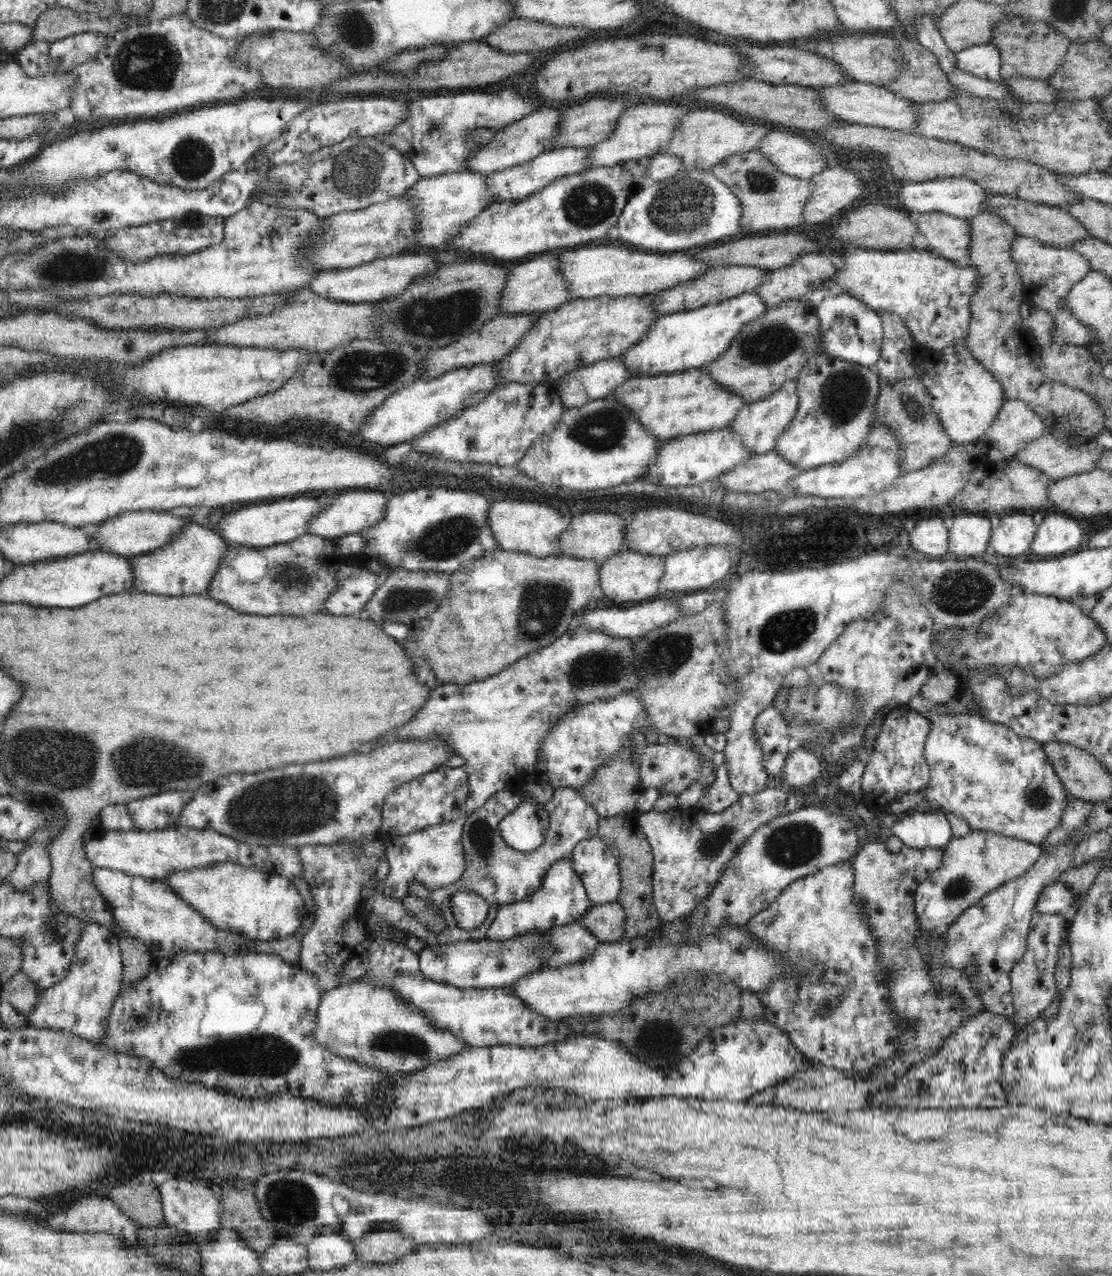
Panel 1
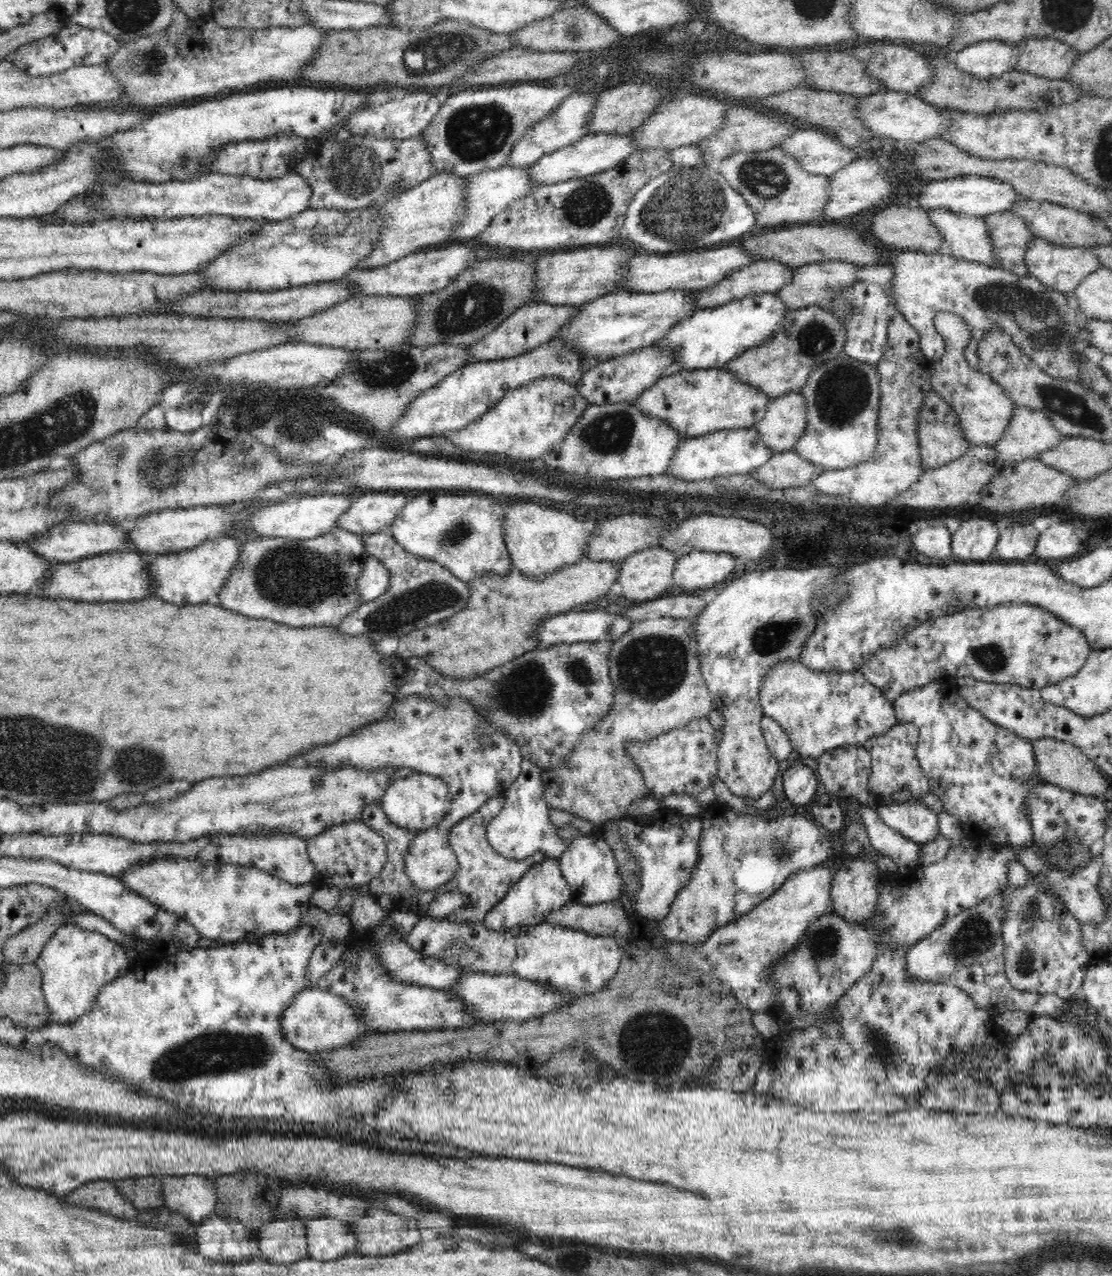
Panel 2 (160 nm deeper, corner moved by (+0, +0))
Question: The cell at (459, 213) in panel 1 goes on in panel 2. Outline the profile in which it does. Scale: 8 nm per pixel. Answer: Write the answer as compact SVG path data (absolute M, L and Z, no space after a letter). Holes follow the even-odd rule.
M506 165L496 170L478 172L478 174L468 176L466 179L468 182L466 182L466 204L464 204L466 205L465 216L450 236L450 238L460 238L460 240L470 240L470 238L476 238L482 234L488 226L492 225L496 216L505 212L512 202L526 198L528 194L532 194L532 190L536 187L530 181L528 167L523 169Z

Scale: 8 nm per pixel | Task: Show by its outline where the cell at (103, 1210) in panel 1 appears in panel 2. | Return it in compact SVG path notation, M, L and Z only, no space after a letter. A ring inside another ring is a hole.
M96 1180L81 1184L72 1190L66 1200L76 1206L86 1206L86 1208L100 1208L104 1212L112 1212L116 1218L134 1220L137 1216L136 1207L120 1194L113 1181Z

